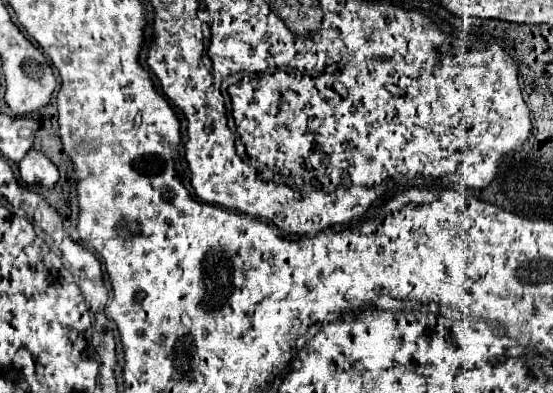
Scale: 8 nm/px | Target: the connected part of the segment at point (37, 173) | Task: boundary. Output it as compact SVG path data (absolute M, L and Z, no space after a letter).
M30 149L30 153L26 153L26 157L18 163L18 167L22 181L28 185L52 189L54 183L58 181L56 165L42 151Z

